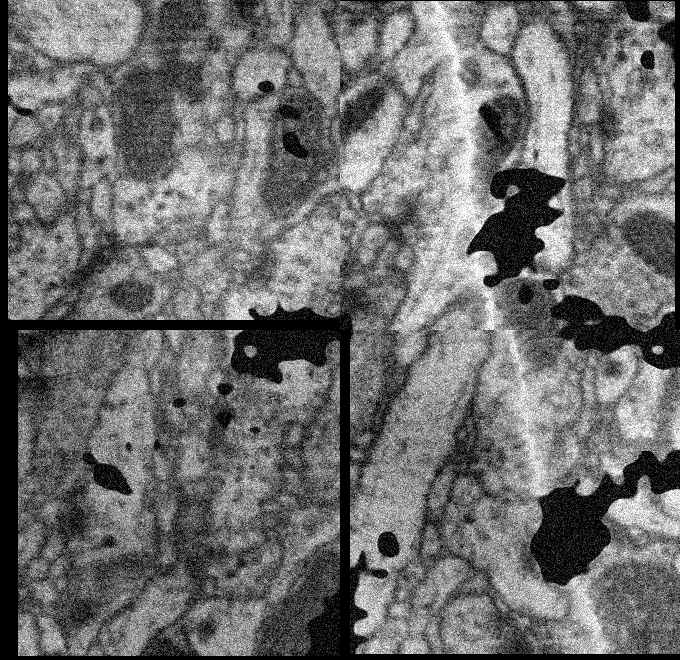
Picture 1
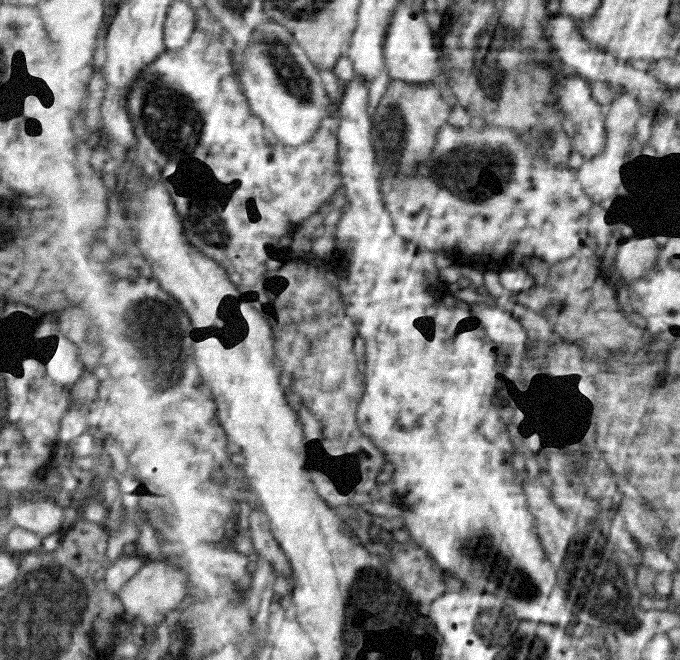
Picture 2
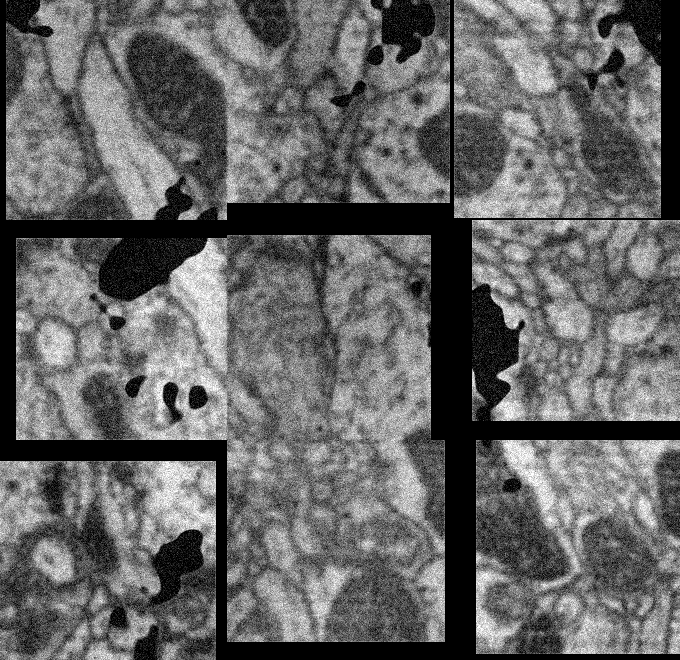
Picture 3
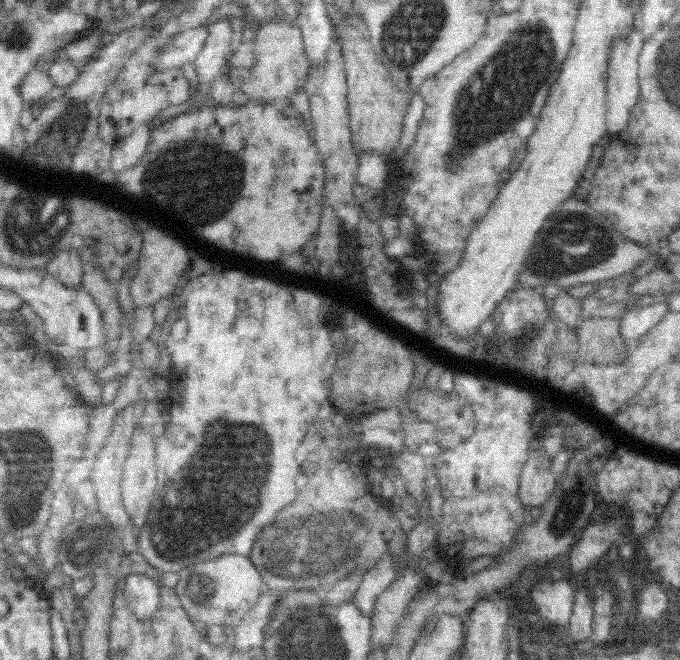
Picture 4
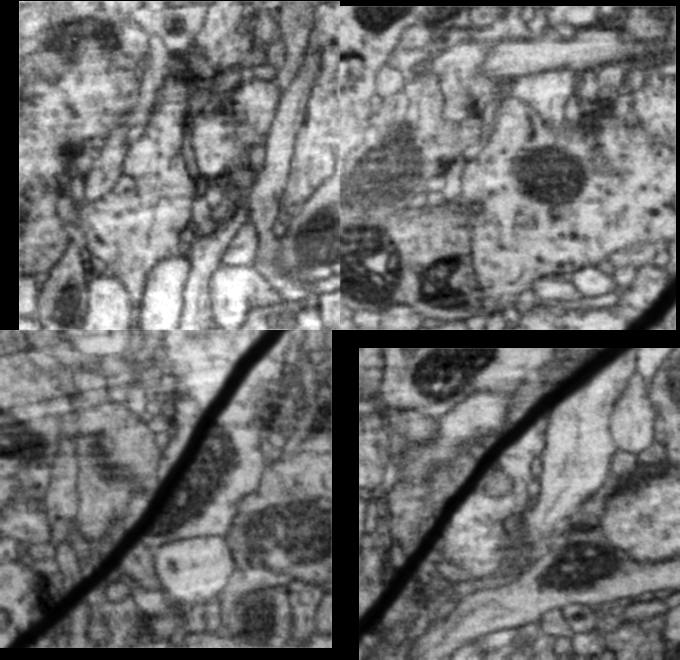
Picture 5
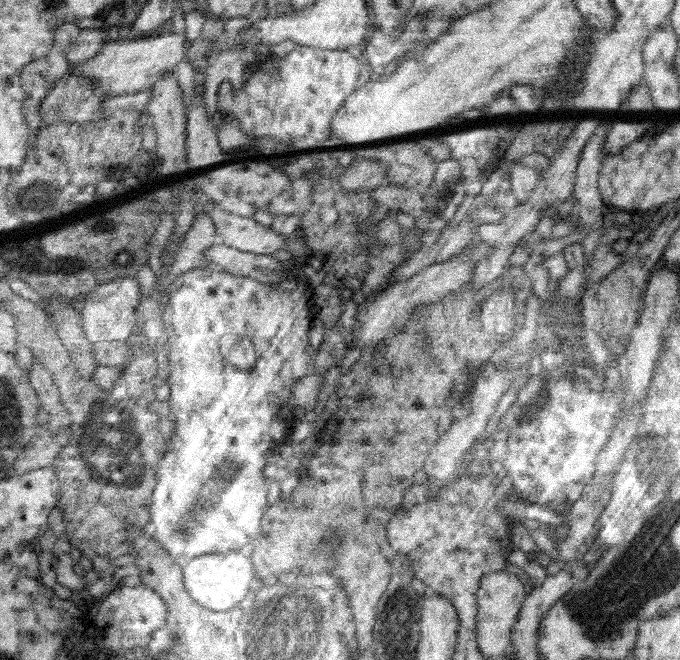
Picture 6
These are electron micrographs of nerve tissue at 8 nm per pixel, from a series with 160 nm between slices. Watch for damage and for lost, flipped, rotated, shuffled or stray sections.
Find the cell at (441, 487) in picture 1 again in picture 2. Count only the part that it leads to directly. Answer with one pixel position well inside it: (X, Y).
(264, 542)

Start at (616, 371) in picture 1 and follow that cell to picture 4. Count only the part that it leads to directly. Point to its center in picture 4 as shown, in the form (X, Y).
(635, 324)

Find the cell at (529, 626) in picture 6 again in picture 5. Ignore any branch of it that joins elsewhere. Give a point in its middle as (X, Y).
(241, 253)

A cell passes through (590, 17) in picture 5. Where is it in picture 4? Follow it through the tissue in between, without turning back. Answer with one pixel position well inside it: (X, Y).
(182, 49)

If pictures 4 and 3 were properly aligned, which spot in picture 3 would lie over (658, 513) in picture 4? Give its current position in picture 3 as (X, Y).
(18, 554)

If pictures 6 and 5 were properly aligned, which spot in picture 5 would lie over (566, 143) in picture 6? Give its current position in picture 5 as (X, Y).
(575, 498)

